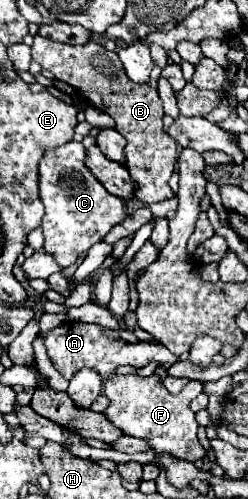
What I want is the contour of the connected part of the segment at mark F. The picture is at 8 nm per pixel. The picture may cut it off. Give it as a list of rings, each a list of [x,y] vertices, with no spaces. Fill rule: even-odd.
[[[113,375],[103,385],[103,395],[109,399],[109,407],[103,411],[103,415],[113,423],[113,427],[121,429],[123,435],[145,439],[155,453],[169,453],[177,459],[195,463],[205,457],[205,451],[197,439],[199,423],[195,421],[195,413],[189,409],[189,403],[201,391],[203,383],[199,381],[189,381],[181,393],[171,395],[165,385],[159,383],[157,375]]]

